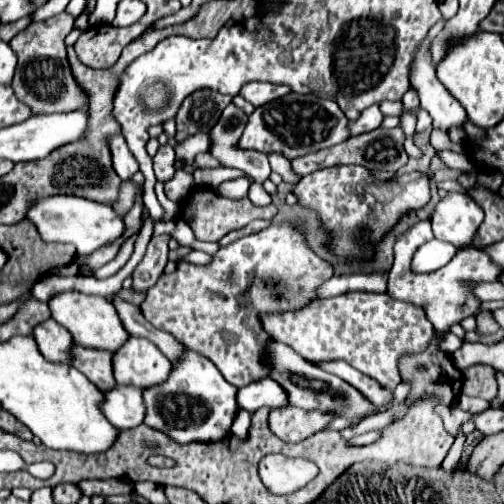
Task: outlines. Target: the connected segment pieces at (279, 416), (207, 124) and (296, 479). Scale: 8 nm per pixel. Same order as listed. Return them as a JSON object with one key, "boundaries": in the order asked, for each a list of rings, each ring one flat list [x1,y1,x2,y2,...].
{"boundaries":[[[300,408,272,410,268,416,268,428,284,442,300,442,314,432,320,432,334,416,322,412,304,412]],[[200,90,184,100,180,112,176,114,176,140,182,142,188,136,198,132,212,130,212,124,218,122,222,110,232,102,232,96,224,96,220,92]],[[278,453,264,456,258,464,258,471,264,486,272,494,292,494,314,480,319,472,314,463]]]}

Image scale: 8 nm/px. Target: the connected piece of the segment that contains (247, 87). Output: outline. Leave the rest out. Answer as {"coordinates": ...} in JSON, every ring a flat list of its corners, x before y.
{"coordinates":[[248,82,242,86,242,90,238,92,238,96,242,96,244,100,248,100,252,106,262,106,270,100,276,100,284,94,288,94,290,88,288,86,280,86,280,84,270,84,270,82]]}

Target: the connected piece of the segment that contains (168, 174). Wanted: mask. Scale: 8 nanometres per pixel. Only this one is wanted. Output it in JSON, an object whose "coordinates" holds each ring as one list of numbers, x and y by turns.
{"coordinates":[[160,146,154,156,154,172,160,182,168,182,174,176,174,148]]}

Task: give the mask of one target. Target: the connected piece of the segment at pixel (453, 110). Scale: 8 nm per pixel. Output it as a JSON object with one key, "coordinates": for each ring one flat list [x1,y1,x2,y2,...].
{"coordinates":[[440,19,428,32,424,46,420,46,420,50,416,52,410,72,410,86,418,90,420,106,432,116,432,126,448,132,450,128,464,128,468,114,464,106,446,92,444,84,436,78,436,70,430,64,428,44,442,31,444,25,445,20]]}

